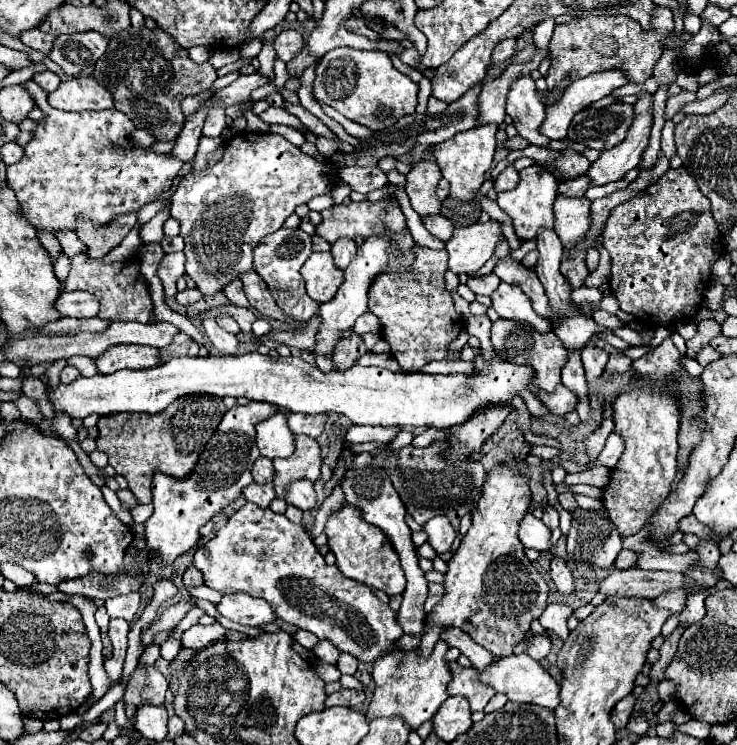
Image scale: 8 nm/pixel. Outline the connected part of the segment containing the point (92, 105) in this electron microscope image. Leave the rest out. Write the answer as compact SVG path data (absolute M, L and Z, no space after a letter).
M92 75L62 81L60 87L50 93L48 101L52 107L62 111L100 111L114 107L108 89L102 87Z

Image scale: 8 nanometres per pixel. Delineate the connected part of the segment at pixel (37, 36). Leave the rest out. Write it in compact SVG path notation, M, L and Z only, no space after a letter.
M36 27L36 29L28 29L26 33L20 33L20 41L22 41L24 45L28 45L28 47L32 47L32 49L36 49L36 51L42 51L44 55L48 55L50 49L52 49L54 37L48 35L48 33L42 33L42 31Z

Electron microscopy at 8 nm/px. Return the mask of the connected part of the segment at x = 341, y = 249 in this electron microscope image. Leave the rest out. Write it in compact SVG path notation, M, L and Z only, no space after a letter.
M342 237L340 241L336 241L332 245L332 255L334 255L334 263L340 267L340 269L346 269L348 263L356 257L356 243L348 237Z

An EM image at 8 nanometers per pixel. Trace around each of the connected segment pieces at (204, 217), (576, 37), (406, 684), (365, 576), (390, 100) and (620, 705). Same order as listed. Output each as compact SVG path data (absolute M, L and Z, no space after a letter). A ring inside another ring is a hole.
M242 131L242 133L236 133L236 135L226 143L226 147L224 147L224 155L222 155L222 159L220 159L218 163L214 163L214 167L210 167L210 169L206 169L206 171L190 171L186 177L182 177L182 179L180 179L180 185L178 185L178 189L176 189L176 193L172 195L170 215L172 215L174 219L180 221L180 235L182 235L182 239L184 239L184 243L186 243L184 253L186 253L186 257L188 257L188 261L186 261L186 273L196 281L198 289L200 289L204 295L214 295L214 293L222 291L224 285L226 285L228 281L232 281L232 277L238 277L240 271L248 271L248 269L252 269L254 247L260 243L260 239L266 237L268 233L274 233L276 229L280 229L282 223L294 213L296 205L308 203L308 201L310 201L312 197L316 197L316 195L330 193L330 189L332 189L332 181L338 177L338 171L340 171L340 169L338 169L330 159L320 161L320 159L316 159L316 157L310 157L310 155L302 153L296 145L292 145L290 141L286 141L282 135Z
M658 7L652 17L656 17L656 21L652 21L652 27L656 31L648 31L648 33L640 27L640 23L636 23L626 15L582 17L582 19L572 19L570 23L556 25L550 41L550 55L554 59L546 77L548 89L558 87L568 75L576 81L588 77L590 73L608 71L608 69L622 69L628 81L644 83L652 75L652 67L662 55L662 41L674 29L670 9Z
M438 641L434 645L432 655L428 655L428 657L420 657L418 649L414 649L414 651L394 649L386 655L378 657L374 661L374 669L372 669L372 679L376 683L376 689L374 689L374 697L370 701L366 719L400 715L412 729L418 729L424 721L432 719L434 713L438 711L438 707L448 699L446 687L452 681L450 667L444 659L446 651L448 651L448 643Z
M344 503L338 511L330 513L324 533L328 537L328 547L336 557L336 567L344 577L382 589L388 595L404 593L406 577L400 569L400 559L396 557L392 543L388 537L384 537L382 529L376 529L374 525L368 525L364 519L360 519L360 509L356 509L356 505Z
M336 47L318 61L314 97L318 103L330 105L338 113L342 113L346 119L360 123L372 131L380 131L392 127L400 117L416 111L418 83L400 73L384 51Z
M630 693L628 697L620 699L620 701L612 707L610 719L612 719L612 723L614 723L614 727L616 727L616 729L624 729L624 727L626 727L628 719L630 719L630 715L632 715L634 703L636 703L636 697L634 697L634 693Z

